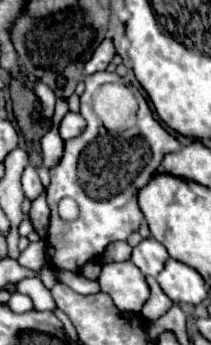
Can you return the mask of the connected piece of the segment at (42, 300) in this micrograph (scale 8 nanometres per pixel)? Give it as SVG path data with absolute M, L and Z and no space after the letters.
M17 283L17 291L23 295L29 295L33 299L33 305L37 311L55 309L55 301L53 301L49 289L43 287L43 283Z

